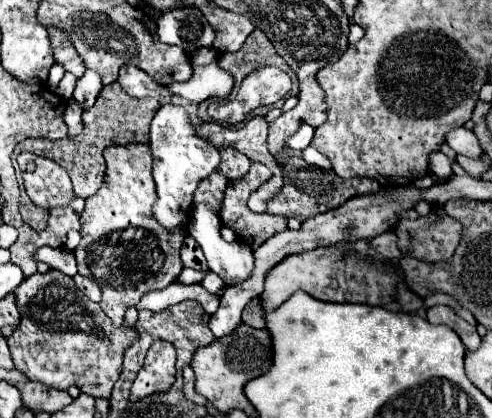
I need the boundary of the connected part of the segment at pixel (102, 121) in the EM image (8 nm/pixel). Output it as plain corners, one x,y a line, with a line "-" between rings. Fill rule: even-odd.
112,83
112,85
106,85
94,107
86,113
82,113
82,121
84,121
84,131
70,139
70,137
64,137
60,141
48,141
48,139
26,139
18,145
16,153
20,151
30,151
34,155
40,155
40,157
48,157
52,159
54,163
58,163
60,167
64,167
72,179
72,185
74,185
74,193
78,193
80,197
90,197
94,195
102,181
104,181
104,157
102,157
102,151
108,147
108,145
128,145
128,143
148,143
148,123
144,121
150,121
150,117
154,117
156,109
160,109
160,103
152,97
144,97
144,99
136,99
136,97
130,97
118,83

